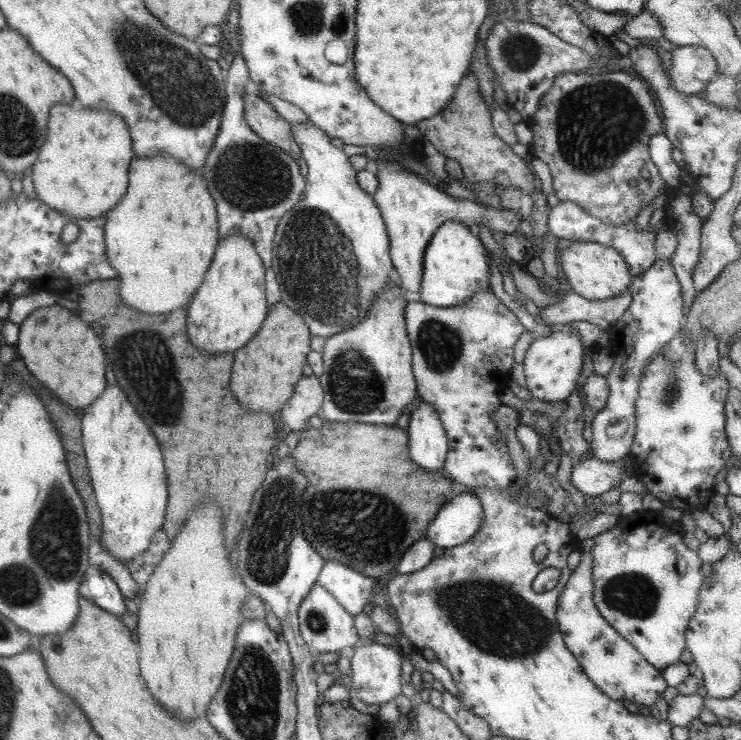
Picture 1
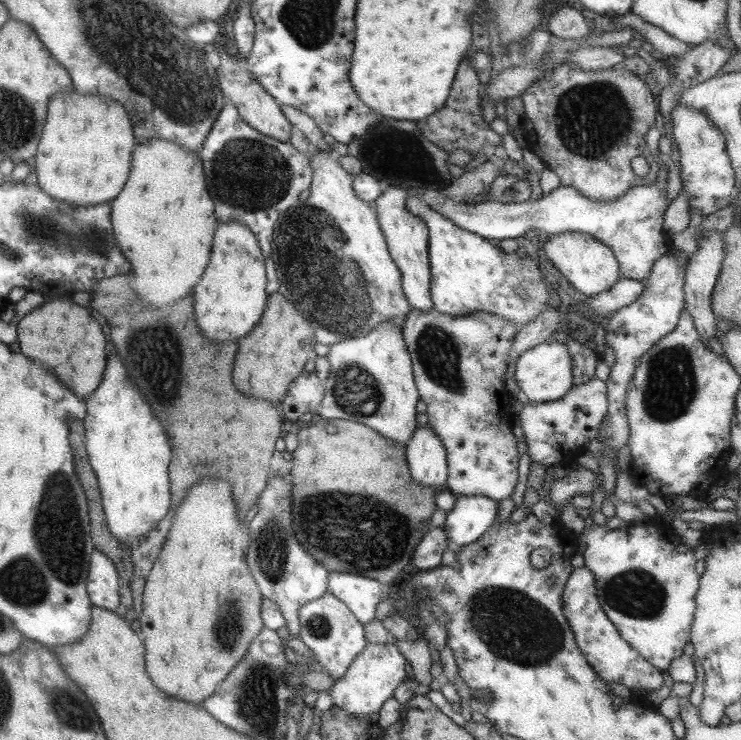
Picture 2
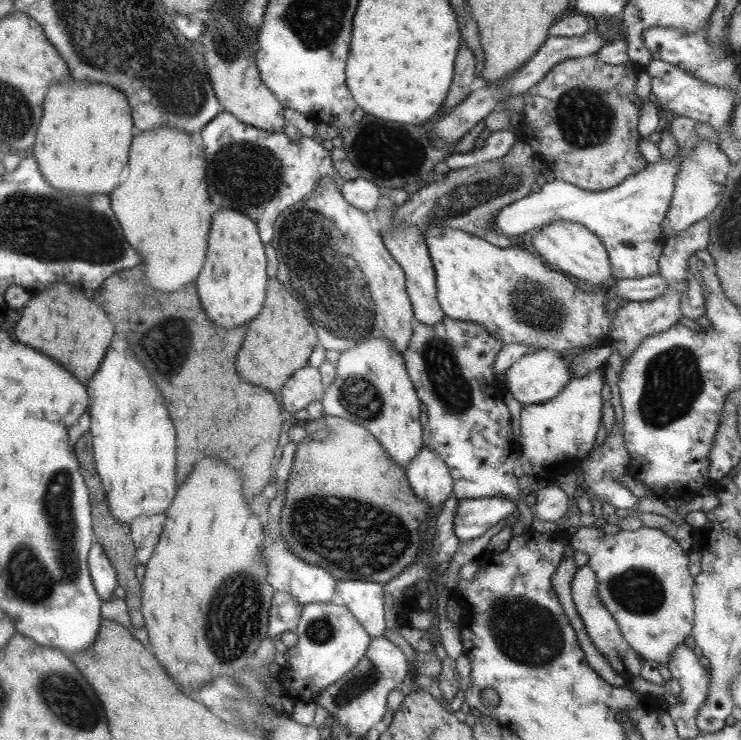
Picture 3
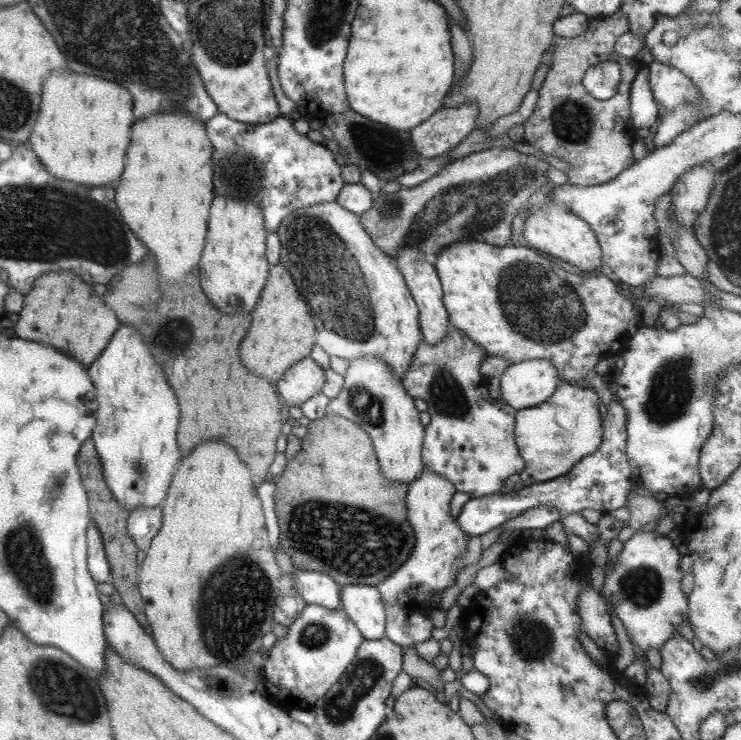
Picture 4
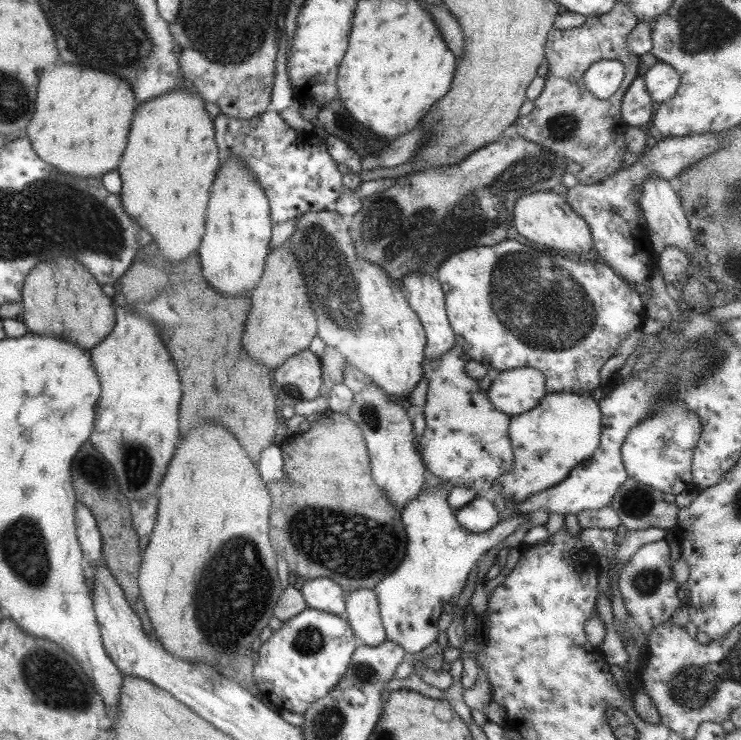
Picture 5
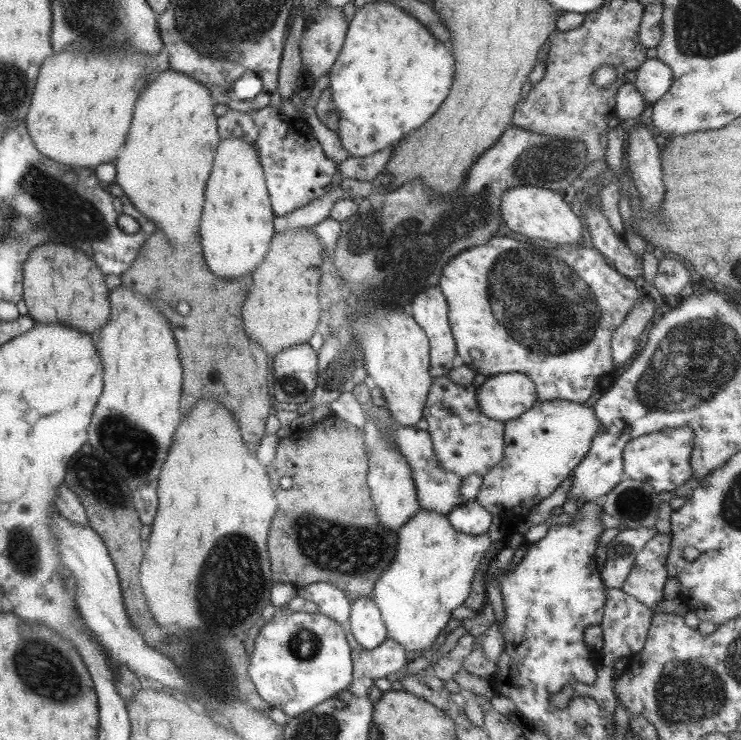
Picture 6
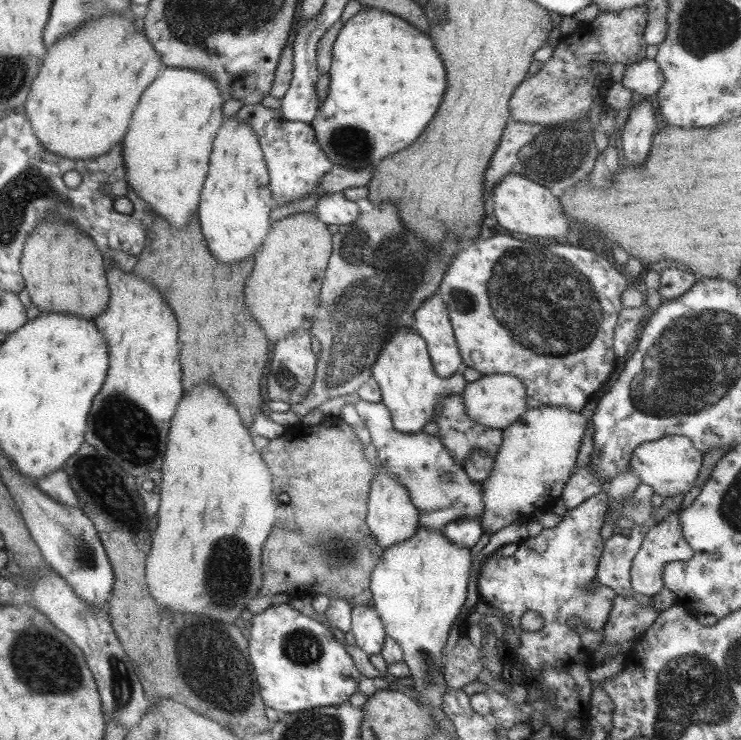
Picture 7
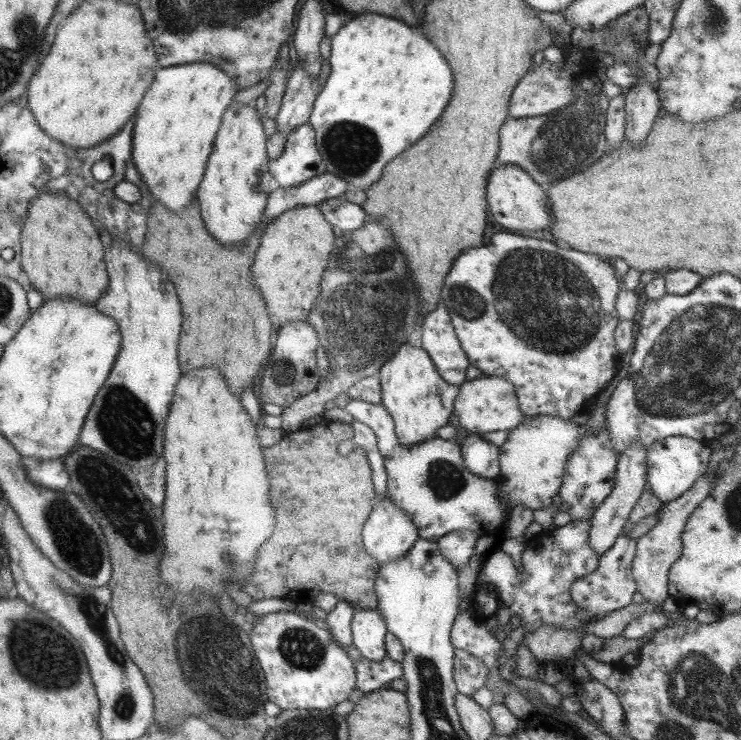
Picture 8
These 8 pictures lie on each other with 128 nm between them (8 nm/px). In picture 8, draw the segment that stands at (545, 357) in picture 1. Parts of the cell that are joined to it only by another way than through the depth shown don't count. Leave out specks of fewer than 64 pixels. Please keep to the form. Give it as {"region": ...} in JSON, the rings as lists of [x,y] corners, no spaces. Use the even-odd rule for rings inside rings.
{"region":[[[493,376],[464,380],[459,386],[459,394],[454,402],[454,414],[464,430],[479,437],[484,435],[484,432],[513,431],[525,418],[518,408],[513,384],[505,378]]]}

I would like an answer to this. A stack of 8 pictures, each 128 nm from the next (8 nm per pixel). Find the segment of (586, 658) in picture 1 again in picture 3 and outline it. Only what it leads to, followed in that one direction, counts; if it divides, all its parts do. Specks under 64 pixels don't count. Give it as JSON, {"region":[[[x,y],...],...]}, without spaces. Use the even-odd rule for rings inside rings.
{"region":[[[587,564],[579,567],[571,582],[574,606],[576,606],[576,610],[584,623],[584,628],[590,640],[592,640],[592,644],[608,660],[608,664],[618,673],[618,676],[624,672],[624,674],[636,677],[640,674],[640,670],[642,670],[642,658],[621,635],[618,623],[600,600],[597,586],[597,576],[592,567]]]}

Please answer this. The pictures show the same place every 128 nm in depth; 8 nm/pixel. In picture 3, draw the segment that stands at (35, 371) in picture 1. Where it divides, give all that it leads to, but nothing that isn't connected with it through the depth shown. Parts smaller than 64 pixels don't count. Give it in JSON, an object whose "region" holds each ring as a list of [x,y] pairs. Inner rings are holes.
{"region":[[[56,282],[50,288],[46,287],[44,294],[40,292],[40,296],[34,296],[32,300],[29,300],[20,309],[20,313],[21,317],[14,327],[17,342],[34,346],[38,352],[52,356],[58,364],[68,368],[68,372],[72,372],[72,376],[76,376],[82,384],[88,384],[88,380],[92,380],[92,376],[96,374],[96,370],[100,368],[100,364],[104,360],[115,330],[114,322],[109,318],[103,307],[92,299],[86,298],[83,290],[78,290],[68,283]]]}

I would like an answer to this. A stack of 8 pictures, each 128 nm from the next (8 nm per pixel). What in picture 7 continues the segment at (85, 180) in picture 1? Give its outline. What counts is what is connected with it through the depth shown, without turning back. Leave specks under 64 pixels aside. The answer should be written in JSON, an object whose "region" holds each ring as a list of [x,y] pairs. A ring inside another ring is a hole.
{"region":[[[132,11],[117,12],[89,20],[92,24],[60,40],[48,50],[50,54],[46,56],[38,78],[32,82],[30,96],[27,96],[24,105],[33,135],[50,152],[75,159],[76,162],[110,152],[117,144],[121,144],[128,132],[133,112],[144,89],[167,67],[152,50],[146,36],[134,28],[132,22],[136,18],[134,15],[130,18],[130,14]]]}

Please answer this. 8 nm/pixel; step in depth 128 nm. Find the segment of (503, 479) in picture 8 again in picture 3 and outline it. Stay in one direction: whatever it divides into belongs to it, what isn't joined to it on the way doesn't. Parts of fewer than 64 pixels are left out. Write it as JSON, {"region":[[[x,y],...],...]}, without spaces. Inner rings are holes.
{"region":[[[603,367],[584,378],[572,376],[566,388],[550,401],[524,406],[521,413],[521,438],[518,441],[524,474],[540,481],[551,481],[574,472],[596,443],[596,435],[603,420],[603,398],[606,392]]]}

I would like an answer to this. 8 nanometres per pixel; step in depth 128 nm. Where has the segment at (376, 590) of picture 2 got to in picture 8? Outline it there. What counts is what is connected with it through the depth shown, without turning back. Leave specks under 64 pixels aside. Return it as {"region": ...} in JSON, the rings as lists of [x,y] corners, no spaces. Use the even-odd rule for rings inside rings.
{"region":[[[358,609],[351,620],[353,644],[363,658],[381,661],[387,657],[385,636],[387,631],[383,616],[377,610]]]}

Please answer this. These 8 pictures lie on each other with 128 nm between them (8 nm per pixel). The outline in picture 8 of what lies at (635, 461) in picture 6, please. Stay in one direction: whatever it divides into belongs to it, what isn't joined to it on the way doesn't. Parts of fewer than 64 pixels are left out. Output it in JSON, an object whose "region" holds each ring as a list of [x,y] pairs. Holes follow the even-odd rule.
{"region":[[[676,436],[658,440],[645,449],[646,457],[648,457],[647,484],[662,503],[682,496],[709,470],[709,458],[712,451],[709,444],[684,436]]]}

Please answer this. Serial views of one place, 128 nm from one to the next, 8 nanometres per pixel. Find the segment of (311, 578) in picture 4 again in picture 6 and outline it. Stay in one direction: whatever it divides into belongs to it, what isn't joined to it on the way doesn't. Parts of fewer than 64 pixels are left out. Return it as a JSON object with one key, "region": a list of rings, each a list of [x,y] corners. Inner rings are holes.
{"region":[[[317,582],[297,589],[297,596],[314,602],[318,610],[332,620],[347,626],[351,611],[348,597],[332,583]]]}

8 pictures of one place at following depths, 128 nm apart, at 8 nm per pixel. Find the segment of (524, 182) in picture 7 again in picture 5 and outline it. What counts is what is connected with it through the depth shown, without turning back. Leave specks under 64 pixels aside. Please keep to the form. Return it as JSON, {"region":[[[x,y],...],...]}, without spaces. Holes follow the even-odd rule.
{"region":[[[551,191],[521,196],[516,201],[513,220],[518,232],[530,242],[540,242],[548,248],[566,250],[576,256],[592,250],[593,238],[589,224],[567,203],[565,197]]]}

